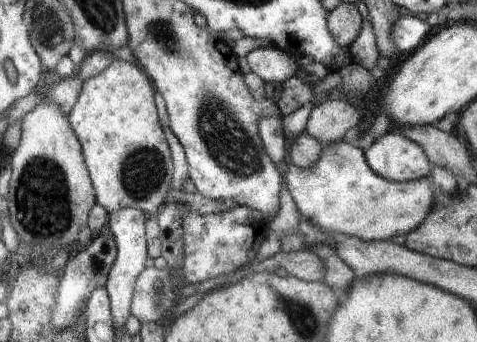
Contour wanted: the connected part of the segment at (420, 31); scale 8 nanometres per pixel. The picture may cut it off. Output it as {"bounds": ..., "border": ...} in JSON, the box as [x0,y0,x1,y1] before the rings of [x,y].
{"bounds":[392,16,431,53],"border":[[[417,16],[398,17],[392,25],[392,42],[401,53],[411,53],[417,49],[429,35],[431,28]]]}

